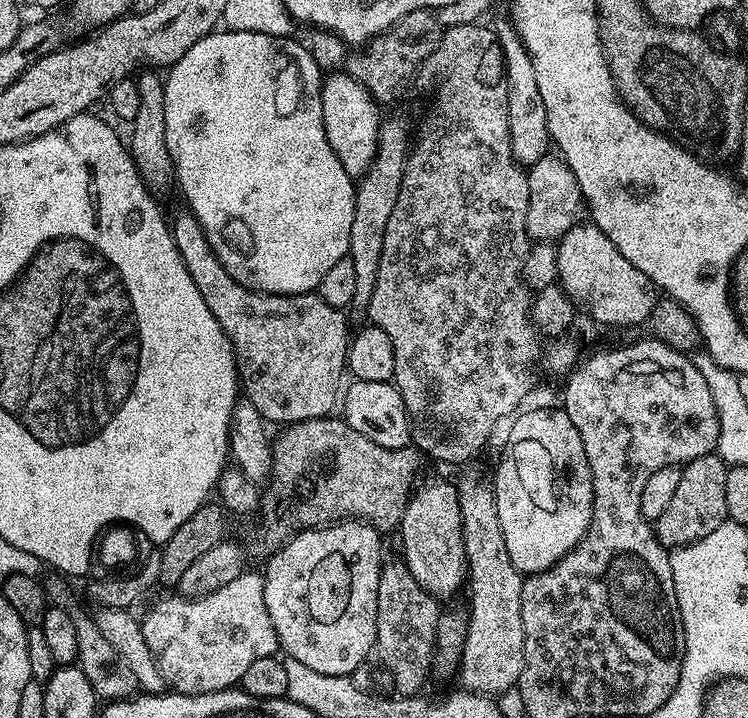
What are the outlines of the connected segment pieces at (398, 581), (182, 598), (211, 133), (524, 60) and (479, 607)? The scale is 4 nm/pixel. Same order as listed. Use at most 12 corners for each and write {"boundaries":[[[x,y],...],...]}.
{"boundaries":[[[403,559],[378,582],[375,655],[401,696],[432,672],[442,604]],[[264,577],[158,601],[140,626],[169,689],[237,687],[277,655]],[[214,30],[166,146],[230,278],[316,292],[356,184],[303,43]],[[511,23],[495,29],[521,166],[549,155],[534,62]],[[458,480],[472,584],[459,687],[499,697],[524,672],[525,577],[493,485]]]}

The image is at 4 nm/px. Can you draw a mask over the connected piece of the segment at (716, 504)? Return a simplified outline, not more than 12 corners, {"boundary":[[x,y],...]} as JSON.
{"boundary":[[719,454],[683,465],[654,522],[665,549],[714,534],[728,519],[729,465]]}

